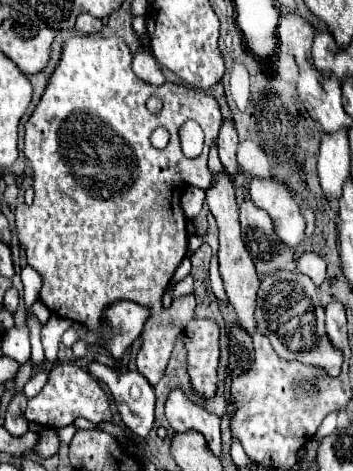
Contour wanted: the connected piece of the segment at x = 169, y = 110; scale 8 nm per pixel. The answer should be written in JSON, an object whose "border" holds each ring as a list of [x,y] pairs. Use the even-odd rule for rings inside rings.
{"border":[[[75,36],[65,42],[61,62],[53,72],[43,98],[25,122],[23,154],[33,166],[35,200],[31,206],[17,206],[17,236],[21,246],[25,246],[27,262],[43,276],[41,302],[51,312],[101,332],[101,314],[109,304],[131,300],[141,306],[151,306],[149,320],[141,332],[143,342],[139,348],[137,370],[151,386],[155,386],[165,372],[175,340],[182,339],[187,348],[187,372],[193,382],[193,392],[209,400],[217,392],[219,326],[209,318],[193,320],[196,306],[193,293],[174,299],[167,309],[162,306],[162,298],[175,268],[187,254],[187,218],[179,198],[185,186],[211,186],[207,154],[217,142],[223,116],[217,100],[205,92],[173,82],[155,86],[139,80],[131,70],[131,58],[131,50],[117,36]],[[151,94],[159,94],[163,100],[159,116],[145,108]],[[187,120],[195,120],[205,132],[205,150],[193,160],[185,158],[179,148],[179,128]],[[157,126],[165,126],[171,134],[171,140],[163,150],[153,148],[149,142],[149,136]]]}

